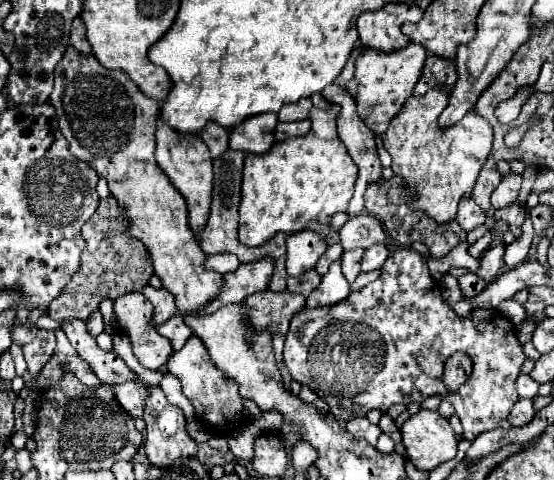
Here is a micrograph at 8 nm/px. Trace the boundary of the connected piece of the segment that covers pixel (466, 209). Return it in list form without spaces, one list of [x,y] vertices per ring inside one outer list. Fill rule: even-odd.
[[[468,197],[468,199],[462,199],[462,203],[458,207],[456,221],[460,223],[460,227],[464,231],[472,231],[472,229],[480,227],[486,221],[486,213],[480,211],[480,207],[476,207],[476,203]]]

